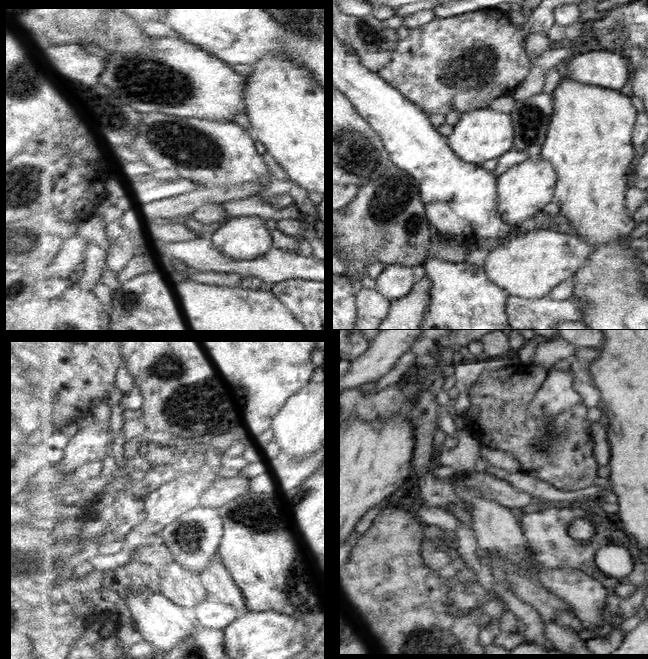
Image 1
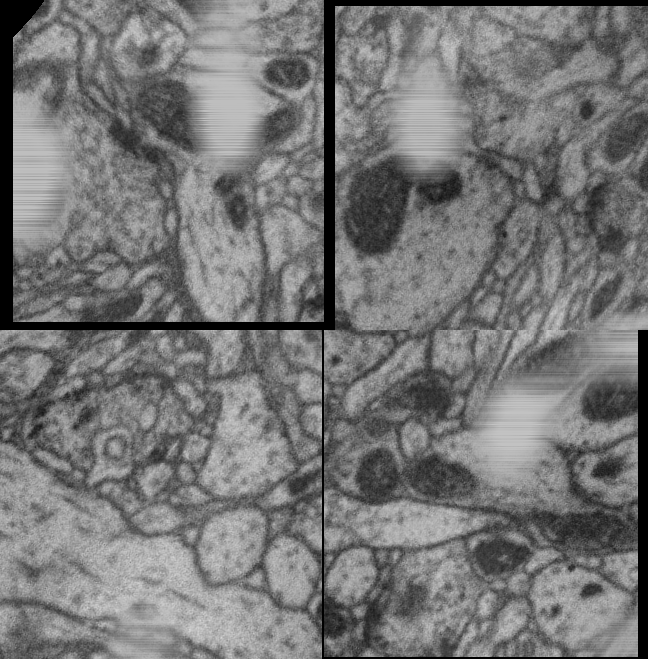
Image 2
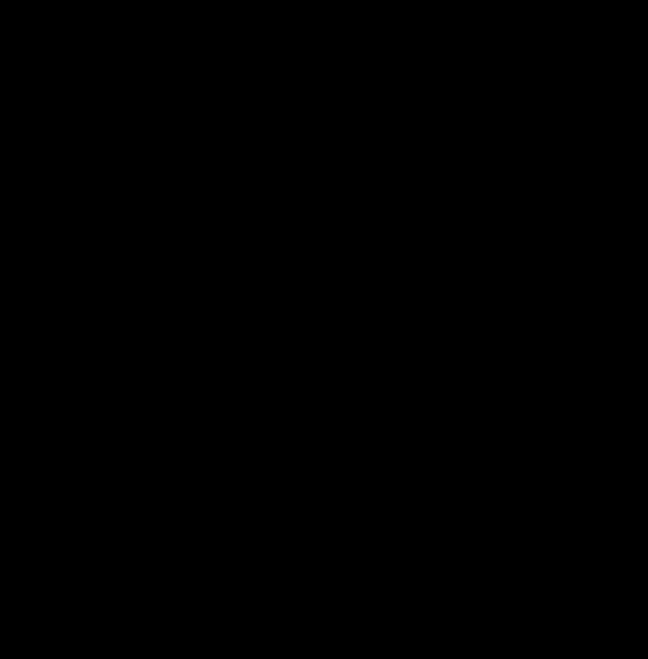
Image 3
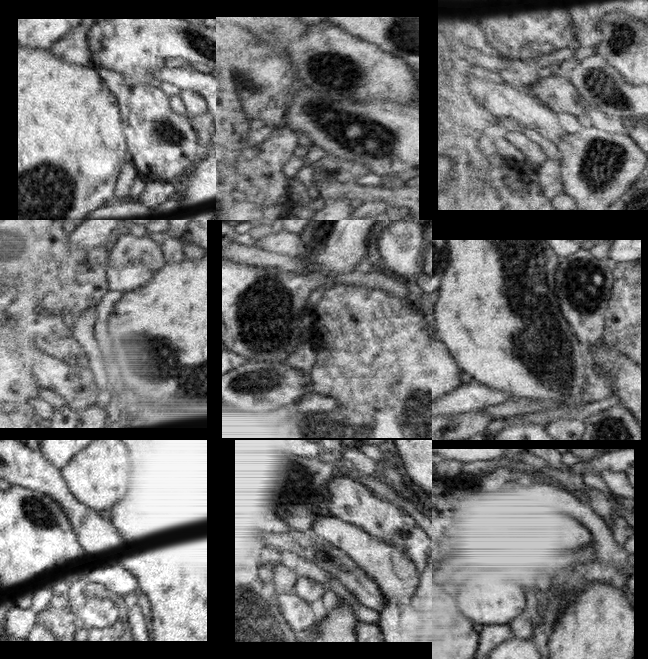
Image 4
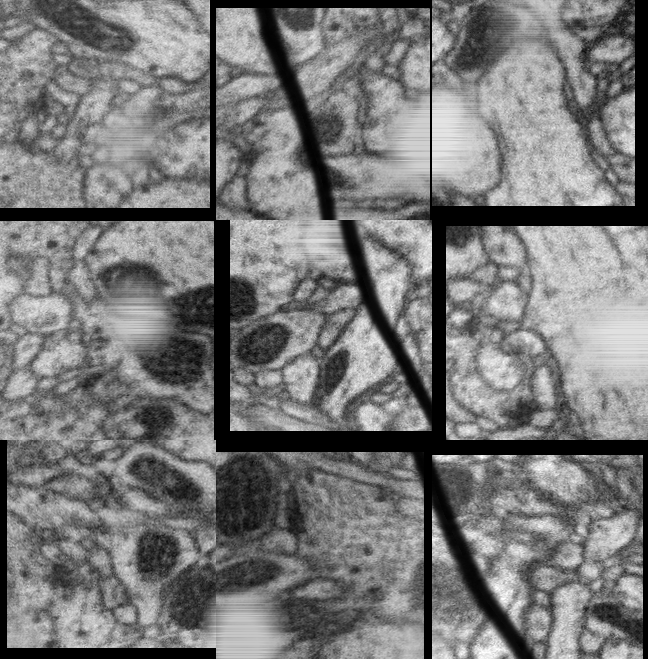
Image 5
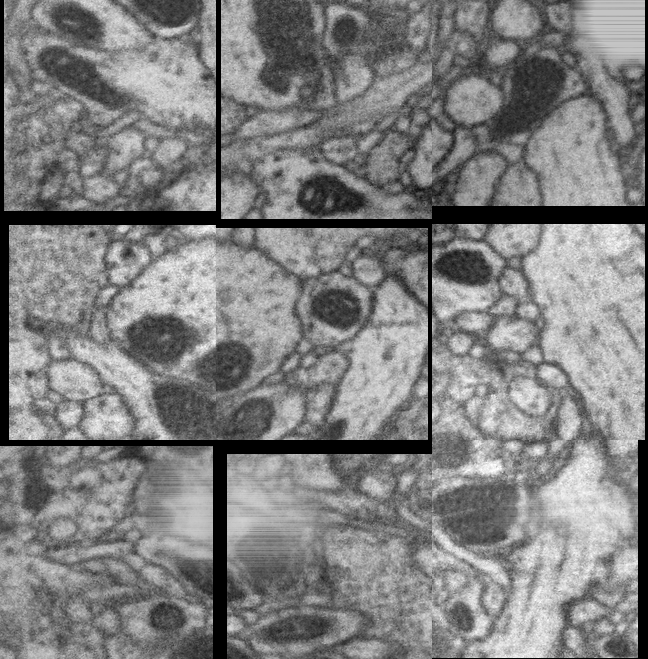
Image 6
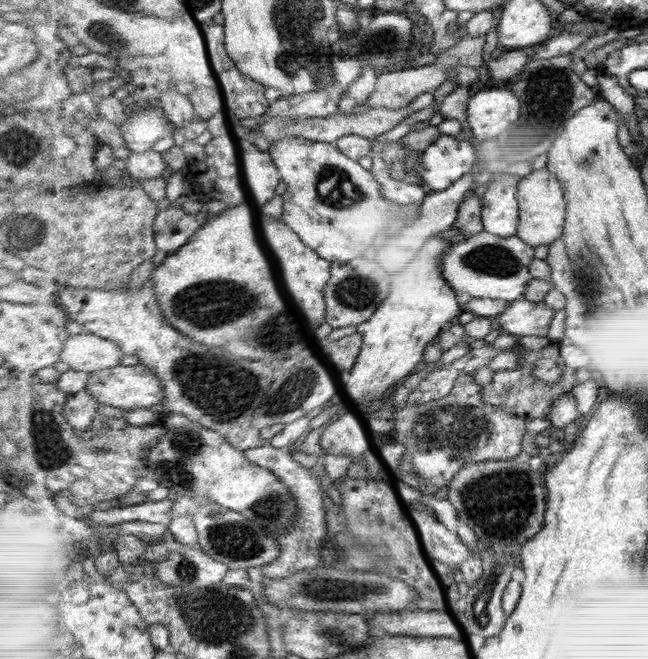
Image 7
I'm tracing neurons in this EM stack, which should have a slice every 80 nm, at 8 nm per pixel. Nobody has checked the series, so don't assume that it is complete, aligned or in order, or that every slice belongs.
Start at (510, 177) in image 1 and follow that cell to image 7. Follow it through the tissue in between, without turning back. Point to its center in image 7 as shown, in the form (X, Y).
(500, 212)

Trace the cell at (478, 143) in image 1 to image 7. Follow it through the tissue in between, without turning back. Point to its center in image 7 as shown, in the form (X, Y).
(492, 112)

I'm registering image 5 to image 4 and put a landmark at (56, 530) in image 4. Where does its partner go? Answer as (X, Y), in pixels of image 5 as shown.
(460, 241)

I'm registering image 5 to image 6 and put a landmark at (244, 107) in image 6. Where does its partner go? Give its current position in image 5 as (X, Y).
(237, 64)

